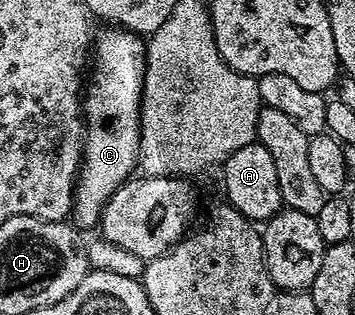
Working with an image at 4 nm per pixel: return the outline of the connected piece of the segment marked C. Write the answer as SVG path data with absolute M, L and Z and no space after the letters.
M104 26L101 32L99 29L95 33L94 63L82 100L86 125L84 158L80 162L72 193L71 219L81 230L95 229L99 225L110 194L114 194L114 190L118 190L118 186L126 183L137 171L140 159L140 103L147 61L145 41L137 33L115 26Z

